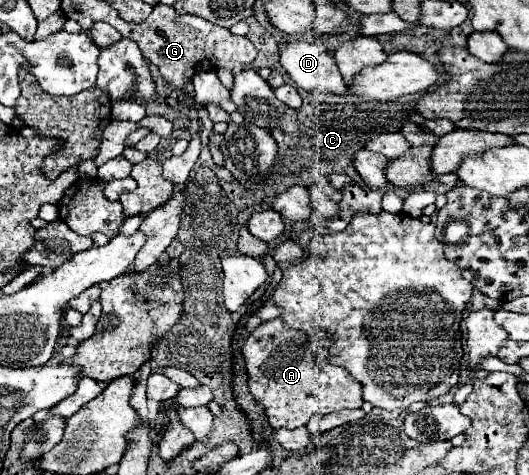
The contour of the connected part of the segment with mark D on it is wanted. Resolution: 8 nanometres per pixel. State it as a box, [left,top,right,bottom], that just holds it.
[279,40,347,94]

